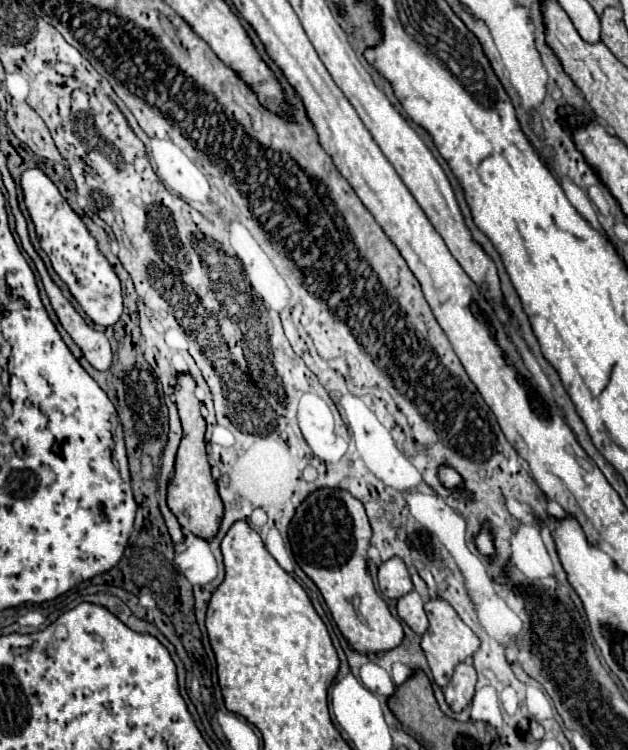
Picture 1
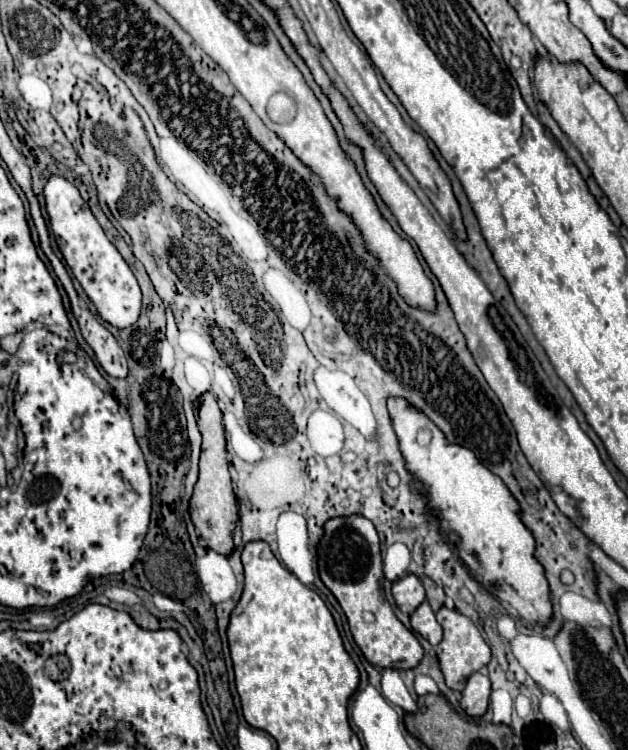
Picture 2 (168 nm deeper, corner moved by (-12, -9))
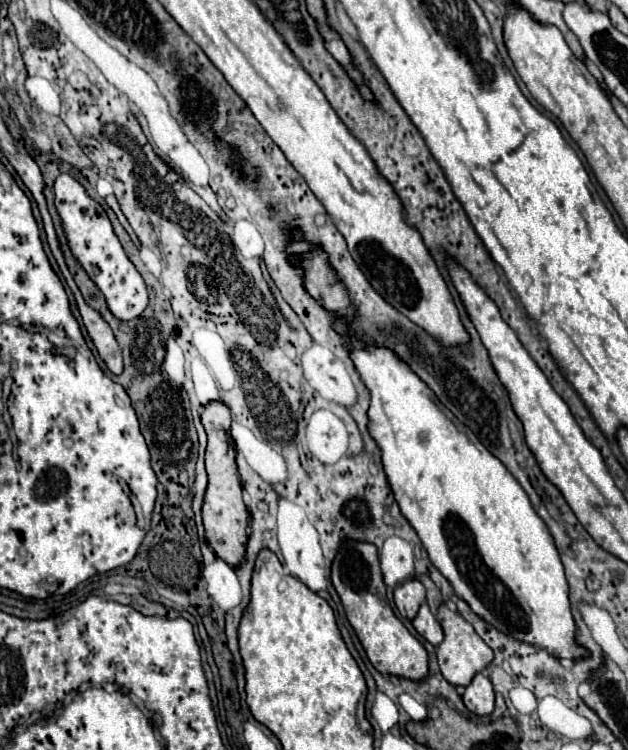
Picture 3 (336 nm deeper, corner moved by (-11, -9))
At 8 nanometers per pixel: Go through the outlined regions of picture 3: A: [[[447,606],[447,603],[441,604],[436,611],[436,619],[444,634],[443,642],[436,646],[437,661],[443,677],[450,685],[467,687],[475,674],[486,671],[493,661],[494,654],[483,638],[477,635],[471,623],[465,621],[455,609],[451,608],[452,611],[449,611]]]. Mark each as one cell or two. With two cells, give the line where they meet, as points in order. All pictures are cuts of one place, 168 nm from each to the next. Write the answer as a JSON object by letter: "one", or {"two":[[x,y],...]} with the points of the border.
{"A":"one"}

